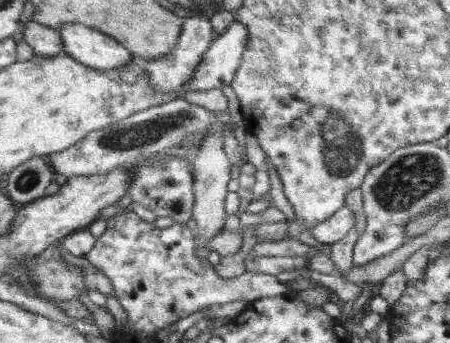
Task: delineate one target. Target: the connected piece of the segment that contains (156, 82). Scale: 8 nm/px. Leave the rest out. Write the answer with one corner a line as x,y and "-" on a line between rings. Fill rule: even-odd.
191,16
185,19
183,31
181,32
178,44
170,56
162,60
143,62
145,71
149,74
150,84
155,91
162,91
168,94
177,93
185,87
185,84
195,75
199,64
203,62
204,55
214,42
214,30
211,19
201,16

